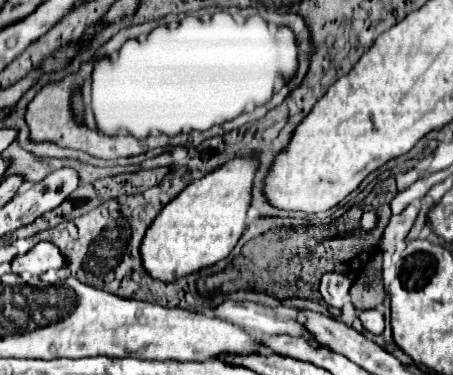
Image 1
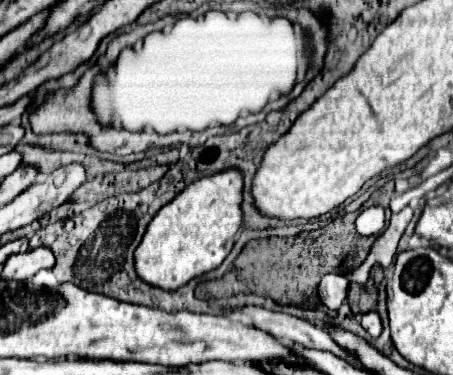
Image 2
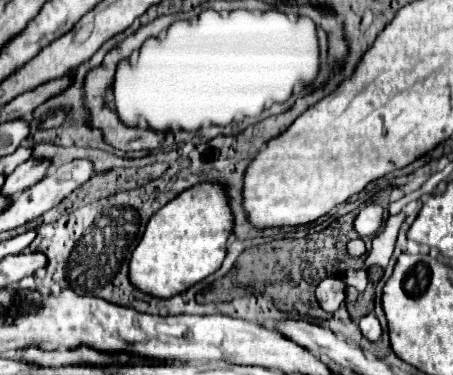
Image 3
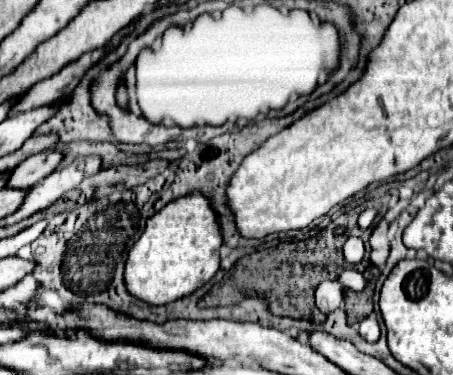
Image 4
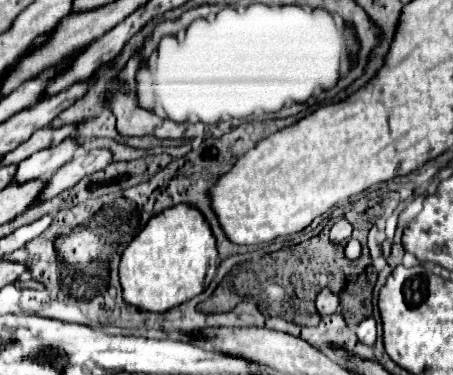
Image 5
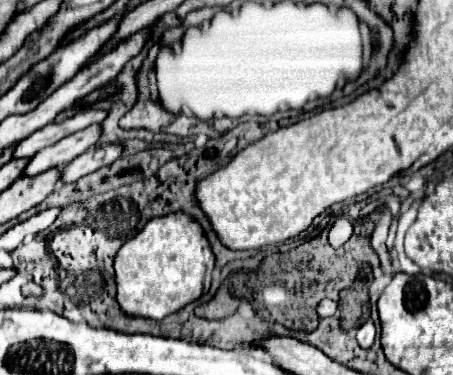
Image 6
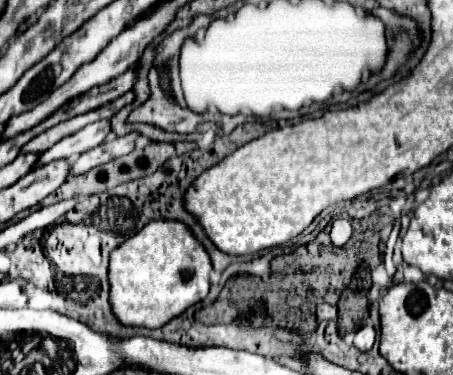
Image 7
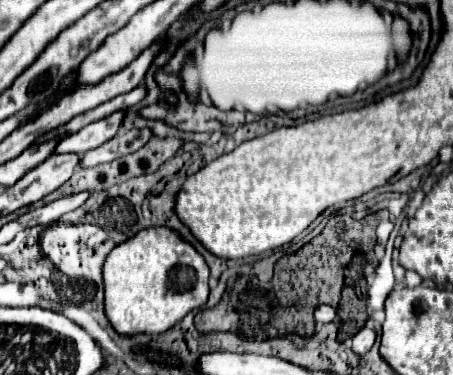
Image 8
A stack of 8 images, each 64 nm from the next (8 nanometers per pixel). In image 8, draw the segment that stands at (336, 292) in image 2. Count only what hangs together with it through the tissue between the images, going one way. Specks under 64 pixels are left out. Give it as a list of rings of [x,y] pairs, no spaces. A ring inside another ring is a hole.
[[[322,304],[322,306],[318,306],[318,308],[316,308],[314,316],[316,316],[316,322],[318,322],[318,324],[332,322],[332,320],[336,318],[336,310],[334,310],[332,306],[326,306],[326,304]]]

